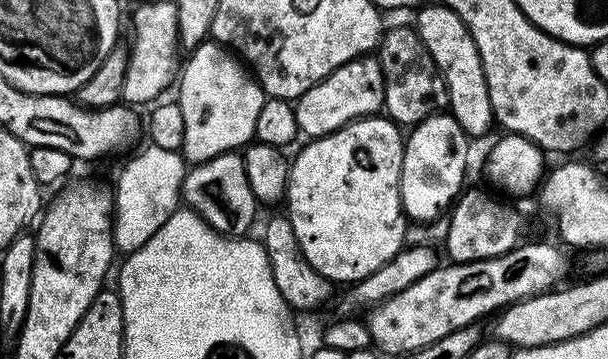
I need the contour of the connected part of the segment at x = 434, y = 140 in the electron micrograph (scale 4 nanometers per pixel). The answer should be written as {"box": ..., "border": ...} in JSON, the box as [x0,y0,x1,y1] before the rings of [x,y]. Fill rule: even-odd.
{"box":[400,110,471,226],"border":[[[438,110],[409,129],[402,146],[400,198],[407,221],[423,226],[434,222],[455,203],[466,183],[466,167],[470,164],[471,137],[449,111]]]}

